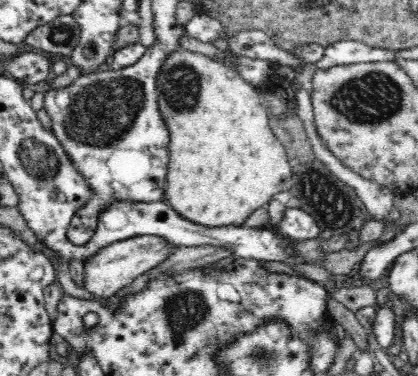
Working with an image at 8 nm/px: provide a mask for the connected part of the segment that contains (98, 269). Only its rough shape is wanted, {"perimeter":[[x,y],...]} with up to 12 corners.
{"perimeter":[[154,235],[111,243],[83,263],[83,289],[112,299],[176,245]]}

